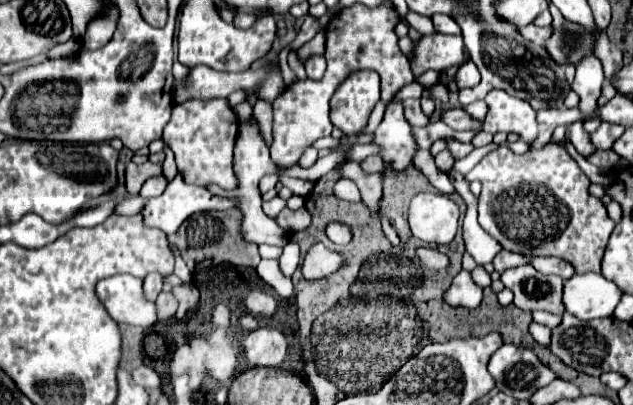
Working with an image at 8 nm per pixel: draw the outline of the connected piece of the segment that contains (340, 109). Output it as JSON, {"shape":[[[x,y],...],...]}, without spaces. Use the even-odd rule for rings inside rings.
{"shape":[[[374,71],[352,73],[330,101],[330,121],[344,135],[356,135],[368,125],[368,117],[380,99],[380,77]]]}

